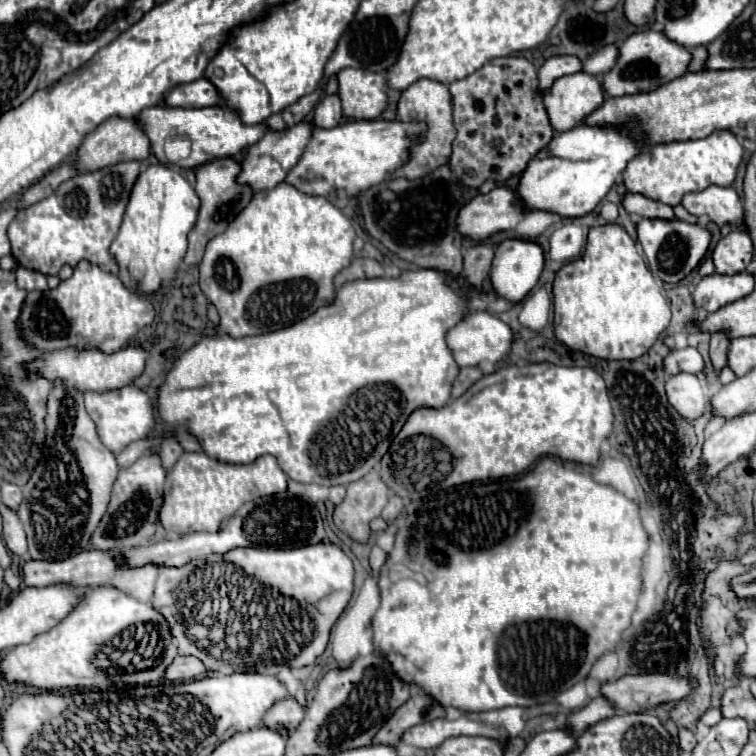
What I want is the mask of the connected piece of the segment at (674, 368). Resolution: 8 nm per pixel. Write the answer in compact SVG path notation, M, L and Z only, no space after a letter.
M684 348L684 350L672 350L668 360L664 360L664 368L670 376L678 372L692 372L698 374L704 370L704 358L696 348Z

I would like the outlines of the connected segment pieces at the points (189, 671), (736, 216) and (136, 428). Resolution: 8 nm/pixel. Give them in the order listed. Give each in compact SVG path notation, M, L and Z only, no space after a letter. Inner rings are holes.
M176 656L174 662L166 668L164 678L172 684L180 684L180 682L192 682L192 680L200 680L208 674L208 670L204 668L204 664L200 664L200 660L196 660L194 656Z
M712 184L706 190L690 192L682 198L682 206L696 218L708 216L712 222L720 226L730 222L746 232L746 226L742 224L742 218L744 218L742 202L734 192L734 188L730 186Z
M126 386L120 388L116 392L106 392L106 394L96 394L96 392L86 392L86 412L90 414L90 418L96 424L96 432L100 442L116 456L118 452L122 452L130 442L142 440L146 436L152 434L154 424L156 424L156 404L154 400L142 392L136 386Z

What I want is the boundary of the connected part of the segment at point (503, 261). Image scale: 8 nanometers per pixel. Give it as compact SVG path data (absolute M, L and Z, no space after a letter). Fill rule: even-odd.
M510 238L496 248L492 262L492 286L498 296L520 302L538 282L544 268L544 250L532 240Z

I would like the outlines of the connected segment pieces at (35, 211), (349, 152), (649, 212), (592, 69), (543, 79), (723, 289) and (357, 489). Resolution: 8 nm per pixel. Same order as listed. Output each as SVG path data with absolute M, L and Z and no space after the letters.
M132 160L78 174L62 184L52 196L22 208L8 226L12 258L20 266L42 272L46 276L58 274L64 264L76 266L80 260L88 260L104 272L118 274L116 260L110 254L110 244L122 224L122 216L132 186L140 174L140 166L140 162Z
M354 120L336 128L316 128L312 144L304 150L300 164L292 168L286 182L304 194L324 196L336 208L346 208L356 192L384 182L398 168L410 160L410 148L422 140L426 132L424 122L400 122L400 120Z
M626 192L622 204L624 204L626 212L636 212L642 218L674 218L674 212L668 204L662 204L658 200L650 200L642 194Z
M616 44L604 46L596 54L592 54L588 60L584 60L584 72L594 74L594 76L604 76L608 70L614 68L618 56L620 56L620 50Z
M554 56L548 58L542 68L538 70L538 78L540 78L540 88L548 90L554 80L566 76L566 74L576 74L582 70L582 60L576 56Z
M714 272L698 282L698 286L692 292L692 300L696 308L702 308L708 314L712 314L722 306L748 296L752 288L754 276L748 272L738 272L732 276L722 276Z
M376 470L346 486L344 500L334 510L334 524L352 540L366 544L370 538L370 520L378 518L390 498L388 488Z

